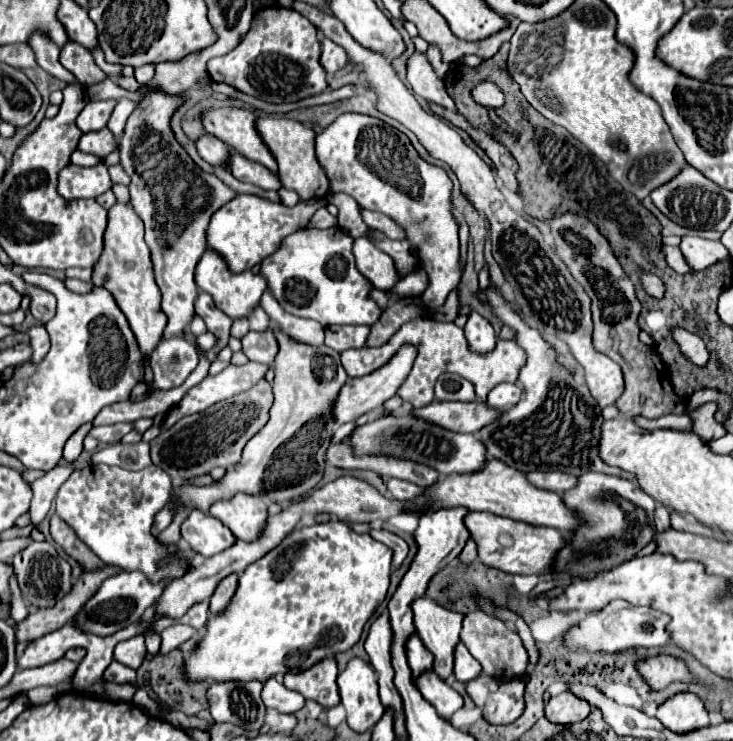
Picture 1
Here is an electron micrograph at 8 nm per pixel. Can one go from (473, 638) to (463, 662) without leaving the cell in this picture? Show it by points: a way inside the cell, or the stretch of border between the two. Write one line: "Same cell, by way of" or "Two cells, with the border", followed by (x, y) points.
Two cells, with the border (459, 641), (462, 641), (464, 646), (468, 648), (473, 659), (476, 659), (477, 663), (481, 664), (482, 673)

